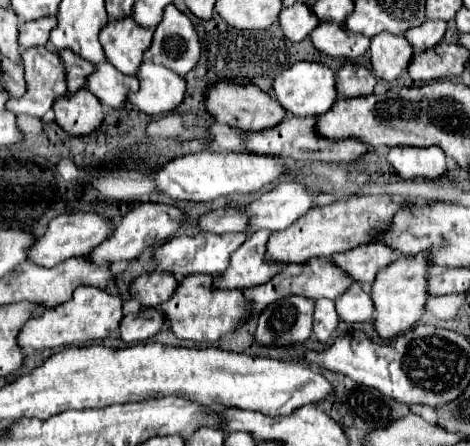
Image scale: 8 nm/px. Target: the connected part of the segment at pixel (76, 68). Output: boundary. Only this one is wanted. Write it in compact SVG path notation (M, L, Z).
M58 51L58 55L62 57L64 65L66 65L66 71L68 71L68 91L70 93L76 93L80 89L86 87L86 81L88 77L94 73L94 65L90 65L88 61L82 61L82 57L78 57L76 53L70 53L70 51Z

